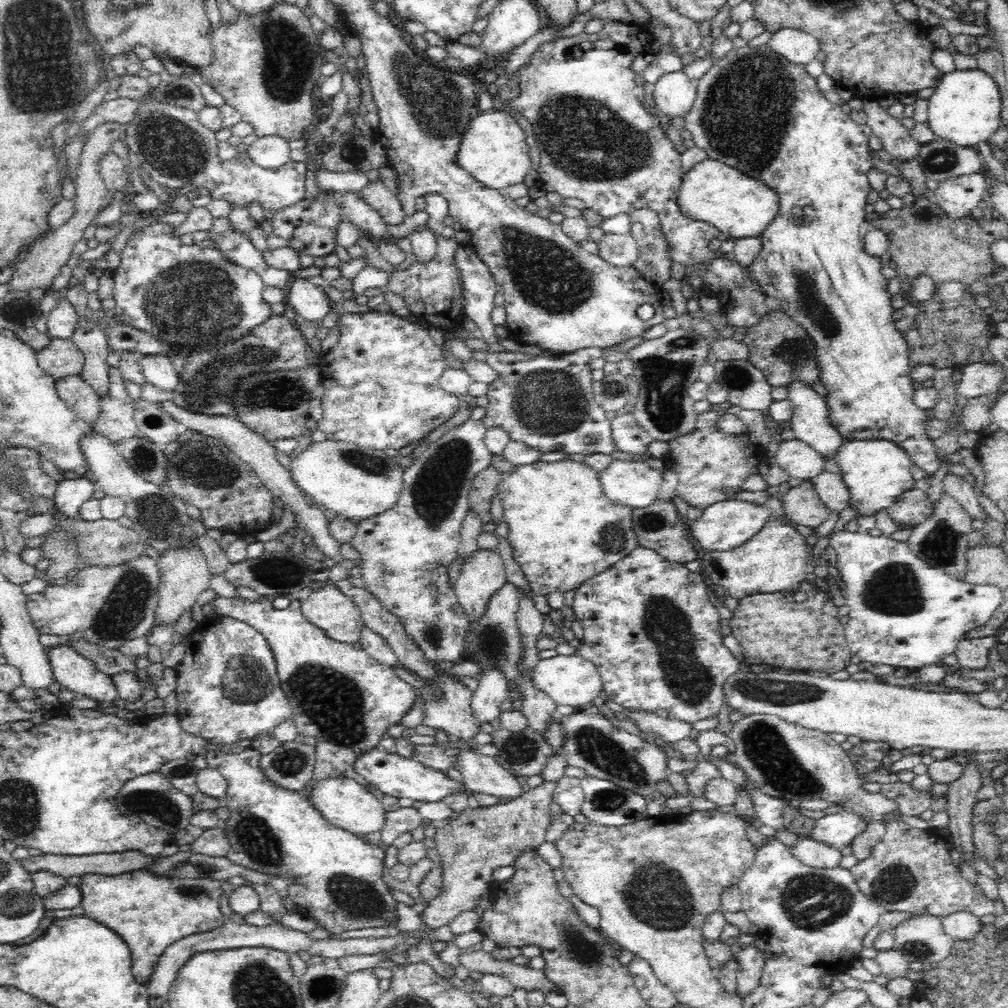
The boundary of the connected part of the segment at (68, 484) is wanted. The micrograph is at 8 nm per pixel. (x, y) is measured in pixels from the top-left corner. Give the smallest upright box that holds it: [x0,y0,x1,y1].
[54,477,97,518]

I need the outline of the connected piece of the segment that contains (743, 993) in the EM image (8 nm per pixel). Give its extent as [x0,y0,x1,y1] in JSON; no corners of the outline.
[734,946,766,1000]

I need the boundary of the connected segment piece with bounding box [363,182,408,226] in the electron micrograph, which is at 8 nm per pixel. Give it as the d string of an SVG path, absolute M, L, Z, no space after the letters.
M383 182L371 183L363 192L364 199L368 199L368 203L381 213L386 224L400 226L406 220L408 215L404 213L404 207L402 207L399 198L390 195L383 186Z

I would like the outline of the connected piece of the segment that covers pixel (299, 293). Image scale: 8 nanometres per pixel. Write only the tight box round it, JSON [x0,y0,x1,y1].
[285,279,333,323]

